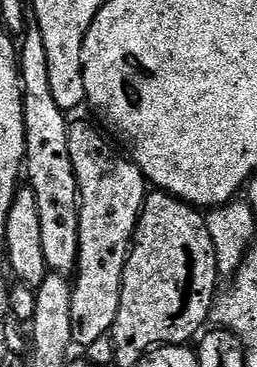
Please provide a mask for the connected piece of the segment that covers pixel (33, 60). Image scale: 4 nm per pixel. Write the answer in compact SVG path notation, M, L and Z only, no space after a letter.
M29 23L24 28L22 40L18 45L20 62L20 88L24 91L22 99L22 115L24 116L24 165L26 181L34 191L34 199L38 199L38 219L42 222L42 255L46 255L46 263L53 273L68 275L76 268L78 259L78 215L80 214L80 188L74 175L74 165L70 159L70 141L68 139L69 118L65 110L54 103L54 95L50 92L50 67L46 63L46 43L42 43L42 31Z

